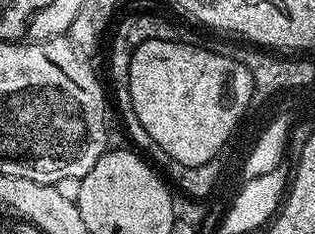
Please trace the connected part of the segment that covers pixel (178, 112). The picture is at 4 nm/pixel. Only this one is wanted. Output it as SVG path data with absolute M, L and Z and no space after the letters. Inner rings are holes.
M186 39L145 41L140 43L140 47L136 47L130 60L130 98L132 107L136 111L136 119L140 119L140 127L144 127L144 131L148 135L152 135L152 139L156 143L166 145L166 149L170 153L174 153L174 157L181 161L206 161L206 157L210 157L210 153L214 153L214 149L218 149L218 145L227 142L227 138L234 135L239 126L243 124L250 106L250 97L254 95L255 90L253 75L235 57L231 57L229 52L217 53L214 49L201 49L198 45L189 45Z

